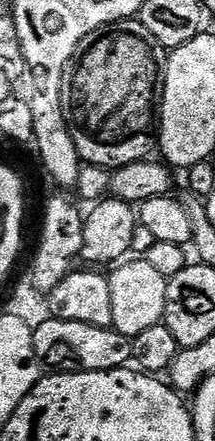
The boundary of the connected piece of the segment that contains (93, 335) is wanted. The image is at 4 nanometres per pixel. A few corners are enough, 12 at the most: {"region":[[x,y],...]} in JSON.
{"region":[[48,317],[33,348],[51,372],[105,372],[132,361],[131,339]]}

